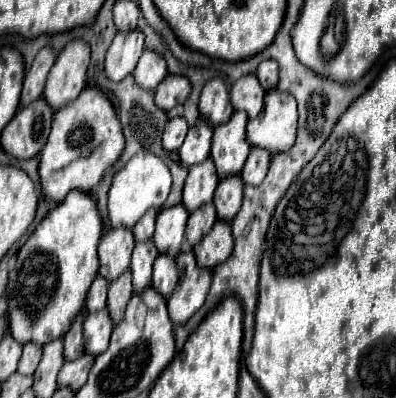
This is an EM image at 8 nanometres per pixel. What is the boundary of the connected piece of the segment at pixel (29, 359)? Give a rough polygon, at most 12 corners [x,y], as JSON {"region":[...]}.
{"region":[[25,344],[17,372],[31,376],[43,346]]}

